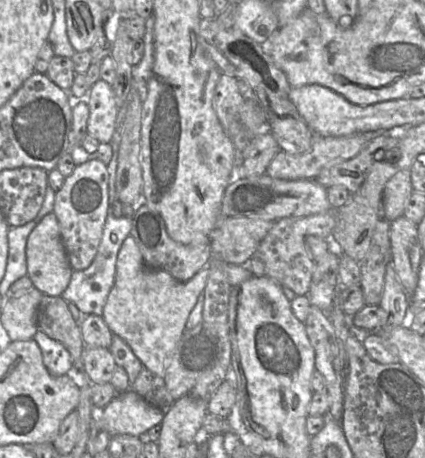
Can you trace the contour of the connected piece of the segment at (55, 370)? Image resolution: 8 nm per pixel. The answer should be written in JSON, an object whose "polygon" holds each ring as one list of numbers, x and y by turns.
{"polygon":[[38,331,33,340,39,345,43,363,53,376,73,374,73,361,69,351,59,342]]}

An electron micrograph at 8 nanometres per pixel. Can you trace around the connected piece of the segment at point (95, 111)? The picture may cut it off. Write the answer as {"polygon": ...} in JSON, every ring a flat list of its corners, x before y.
{"polygon":[[97,80,89,90,87,133,100,143,110,142,115,131,118,107,111,85]]}

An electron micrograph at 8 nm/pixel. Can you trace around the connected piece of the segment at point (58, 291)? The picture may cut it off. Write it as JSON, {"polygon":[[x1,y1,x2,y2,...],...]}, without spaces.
{"polygon":[[51,212,35,226,26,244,27,275,33,287,47,296,62,296,70,283,73,269,70,266,56,215]]}

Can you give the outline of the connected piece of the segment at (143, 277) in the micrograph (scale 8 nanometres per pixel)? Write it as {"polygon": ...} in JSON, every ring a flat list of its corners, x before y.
{"polygon":[[129,235,123,242,120,251,117,256,116,261,116,274,115,274,115,282,114,285,108,295,108,299,103,309,102,317,105,323,108,325,109,329,112,331,114,335,121,337,132,349,133,353,138,357,138,359,142,362,143,366,150,370,152,373,158,376,164,377,166,366,168,364,169,359,171,358,174,349,176,348,178,342,180,341,184,331,186,330,186,322,188,317,197,303,198,297,201,293,204,292,205,286,208,280,208,268,204,267,198,273,196,273,190,280,186,282,181,282,176,280,173,276,171,276,168,272,164,270,154,270,150,269,146,266,143,256,139,247,136,244,133,236]]}

